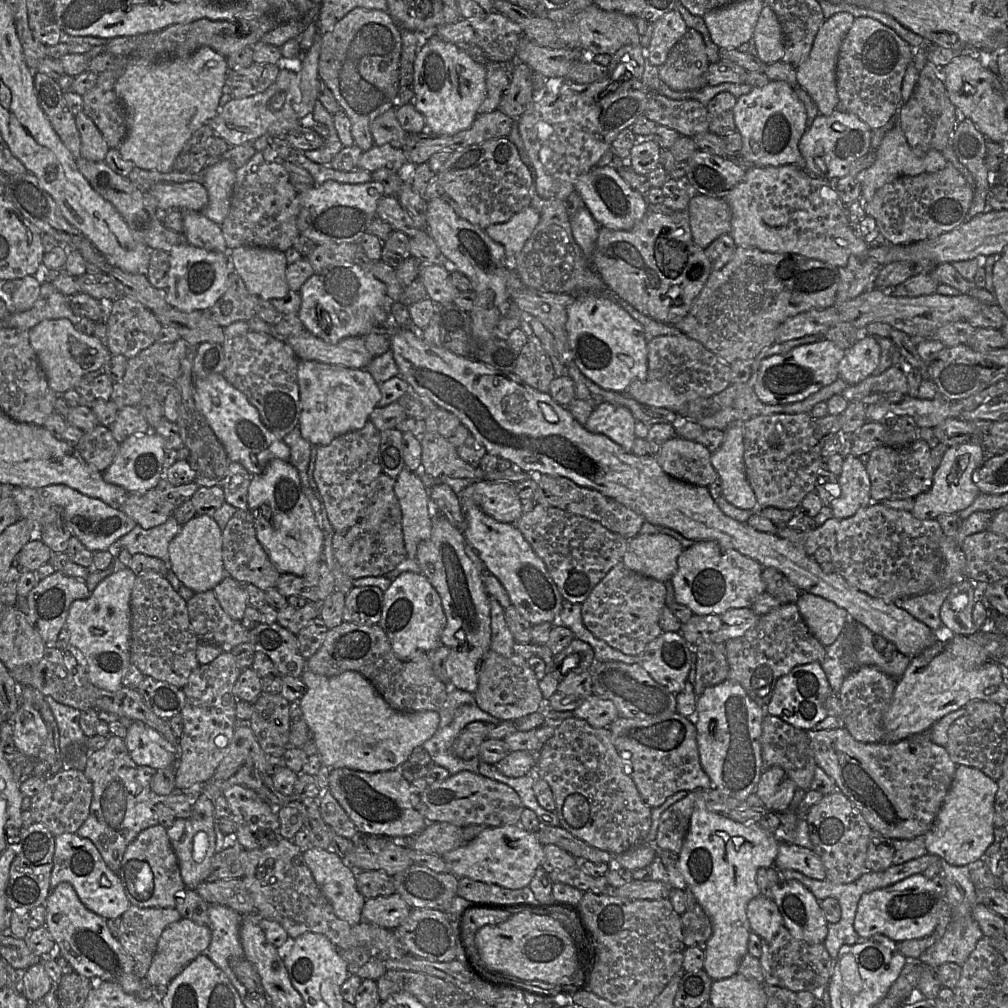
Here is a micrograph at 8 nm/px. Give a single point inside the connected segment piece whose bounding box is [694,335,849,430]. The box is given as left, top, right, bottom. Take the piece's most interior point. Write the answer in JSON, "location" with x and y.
{"location":[739,403]}

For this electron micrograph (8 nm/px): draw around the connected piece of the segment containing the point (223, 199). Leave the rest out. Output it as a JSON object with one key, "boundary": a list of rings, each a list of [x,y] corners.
{"boundary":[[[224,159],[206,167],[203,185],[208,192],[208,204],[200,213],[218,225],[229,212],[237,169],[232,162]]]}

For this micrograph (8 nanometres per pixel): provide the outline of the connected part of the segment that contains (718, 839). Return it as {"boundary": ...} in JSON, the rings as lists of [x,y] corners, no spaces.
{"boundary":[[[706,809],[694,810],[689,831],[678,853],[675,872],[683,879],[686,887],[711,919],[713,931],[704,946],[704,970],[712,980],[729,978],[737,974],[741,960],[748,954],[751,927],[747,917],[747,905],[753,898],[761,895],[756,882],[757,872],[760,868],[774,867],[778,849],[778,836],[755,822],[740,823],[726,815]]]}

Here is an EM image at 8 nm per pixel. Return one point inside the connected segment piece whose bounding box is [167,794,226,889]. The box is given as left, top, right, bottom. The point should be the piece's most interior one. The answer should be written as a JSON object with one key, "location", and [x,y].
{"location":[195,840]}

